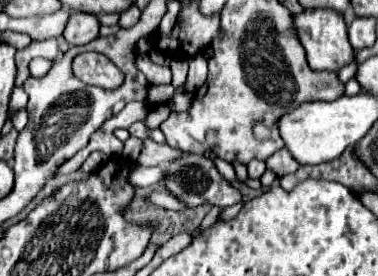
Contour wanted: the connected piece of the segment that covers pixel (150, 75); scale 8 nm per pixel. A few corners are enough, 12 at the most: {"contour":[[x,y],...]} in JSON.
{"contour":[[146,54],[136,56],[136,68],[150,84],[170,84],[170,66],[156,66]]}

